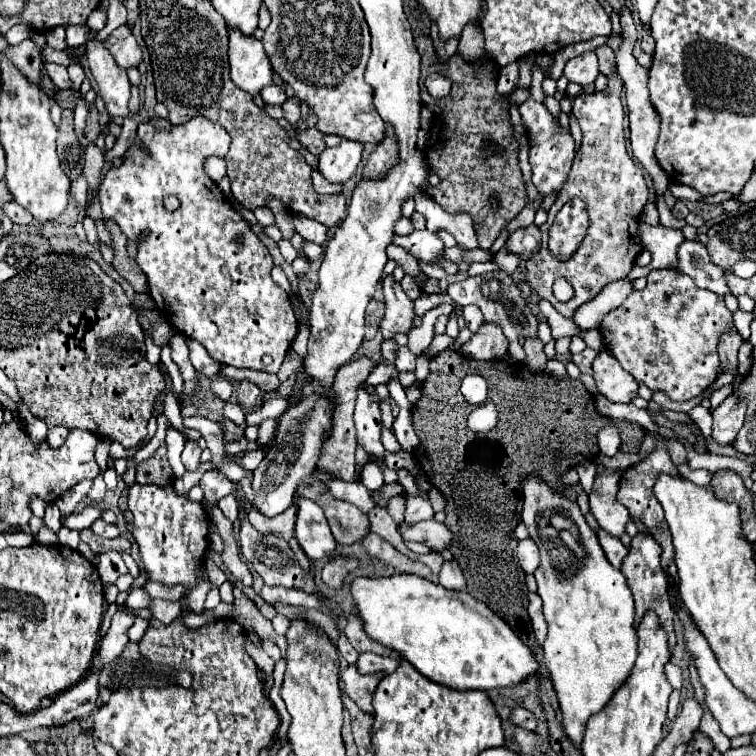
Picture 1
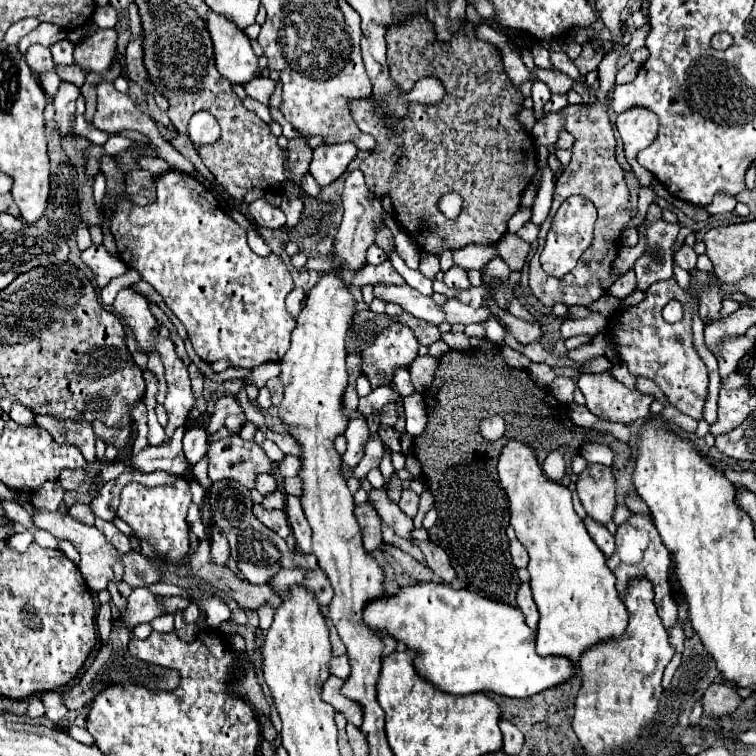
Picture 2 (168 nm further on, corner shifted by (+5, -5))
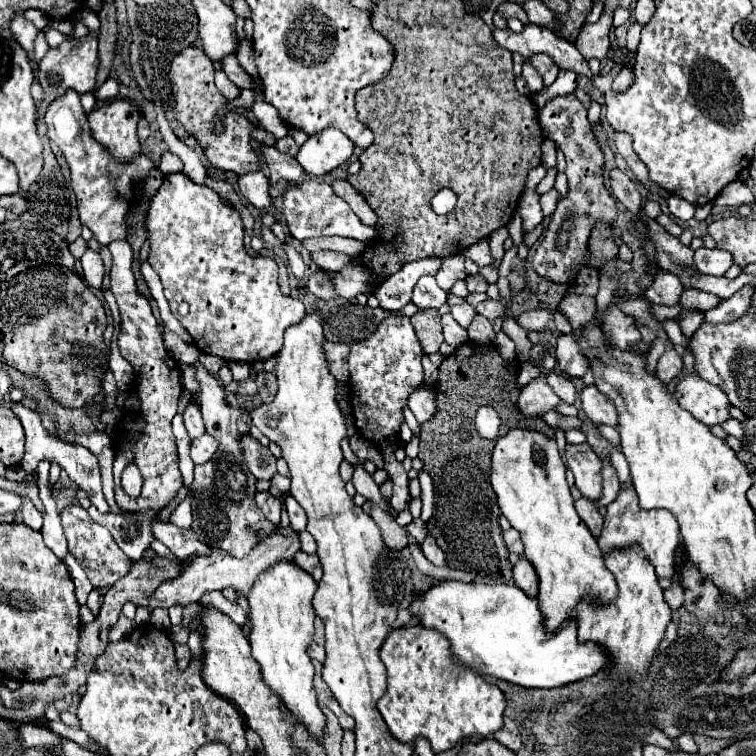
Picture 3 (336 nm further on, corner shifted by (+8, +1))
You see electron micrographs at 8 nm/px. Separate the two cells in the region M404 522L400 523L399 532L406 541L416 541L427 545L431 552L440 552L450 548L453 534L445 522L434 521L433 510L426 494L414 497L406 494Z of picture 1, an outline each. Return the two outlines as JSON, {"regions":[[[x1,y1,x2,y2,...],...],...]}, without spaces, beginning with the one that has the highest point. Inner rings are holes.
{"regions":[[[406,494,406,508,404,514,404,522,409,525,420,523,420,521,426,521,434,519,436,511,433,510,426,494,414,497]],[[434,519,420,521,420,523,409,525,400,523,399,532,406,541,416,541,427,545,431,552,440,552,450,548,453,534,446,527,445,522,437,522]]]}

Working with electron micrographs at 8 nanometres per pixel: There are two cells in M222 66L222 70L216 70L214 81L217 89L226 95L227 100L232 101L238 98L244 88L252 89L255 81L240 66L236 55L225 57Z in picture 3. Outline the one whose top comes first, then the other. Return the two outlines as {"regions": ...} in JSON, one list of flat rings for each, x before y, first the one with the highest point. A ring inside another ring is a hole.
{"regions":[[[236,55,225,57,224,61,222,61,222,66,222,70,227,74,229,80,232,80,239,88,252,89,255,81,247,72,245,72,242,66,240,66]],[[216,70,214,81,217,85,217,89,221,91,223,95,226,95,229,101,235,100,241,94,242,89,233,83,232,80,229,80,223,70]]]}

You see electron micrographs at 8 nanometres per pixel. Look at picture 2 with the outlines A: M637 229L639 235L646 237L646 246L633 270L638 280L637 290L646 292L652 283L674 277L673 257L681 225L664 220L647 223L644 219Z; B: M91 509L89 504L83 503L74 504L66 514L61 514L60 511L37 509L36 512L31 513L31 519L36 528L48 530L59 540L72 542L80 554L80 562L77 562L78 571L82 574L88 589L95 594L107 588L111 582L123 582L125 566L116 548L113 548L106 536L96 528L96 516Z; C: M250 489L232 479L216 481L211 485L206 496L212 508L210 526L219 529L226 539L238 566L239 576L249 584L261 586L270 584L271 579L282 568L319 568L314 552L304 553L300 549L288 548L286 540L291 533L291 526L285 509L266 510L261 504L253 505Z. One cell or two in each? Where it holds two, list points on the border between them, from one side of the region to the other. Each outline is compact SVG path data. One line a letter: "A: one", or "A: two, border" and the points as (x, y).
A: one
B: two, border (68, 513), (85, 523), (94, 525)
C: two, border (253, 505), (252, 513), (255, 517), (284, 538)

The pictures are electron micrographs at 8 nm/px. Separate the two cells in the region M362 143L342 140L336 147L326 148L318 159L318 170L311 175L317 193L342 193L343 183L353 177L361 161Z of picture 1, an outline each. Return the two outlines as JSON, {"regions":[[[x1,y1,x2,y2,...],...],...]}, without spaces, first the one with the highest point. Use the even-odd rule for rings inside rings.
{"regions":[[[342,140,336,147,326,148,318,159,318,171,330,183,345,183,353,177,361,161,362,143]],[[318,170,313,171,311,178,313,187,315,187,315,191,317,191,317,193,336,194,342,193,343,191,343,185,341,183,330,183]]]}

